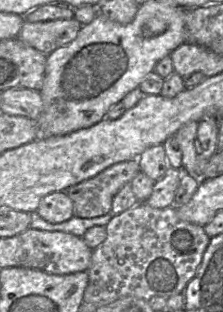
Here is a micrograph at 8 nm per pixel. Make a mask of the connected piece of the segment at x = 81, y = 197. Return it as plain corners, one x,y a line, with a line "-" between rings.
132,159
116,163
95,177
69,187
65,192
73,202
74,216
95,218
110,214
115,195
139,171
138,159

